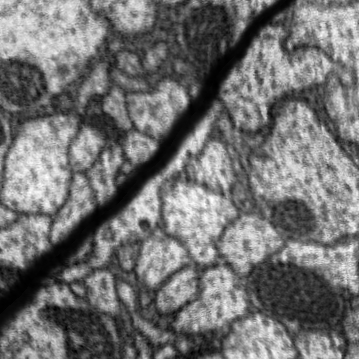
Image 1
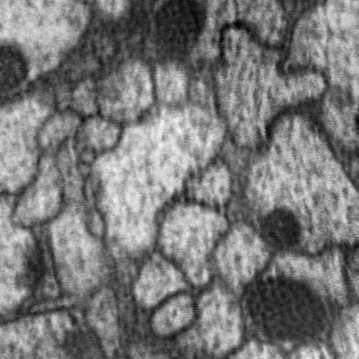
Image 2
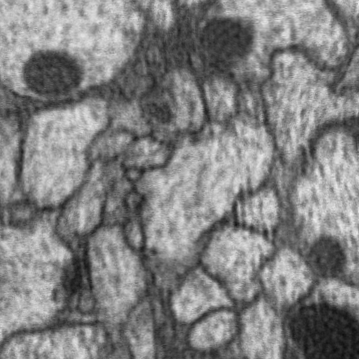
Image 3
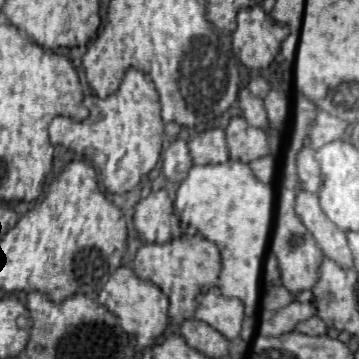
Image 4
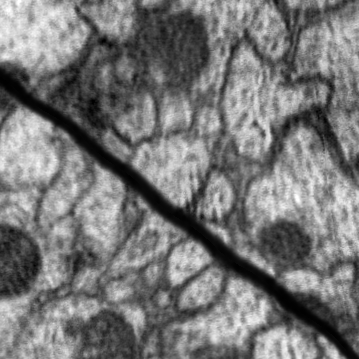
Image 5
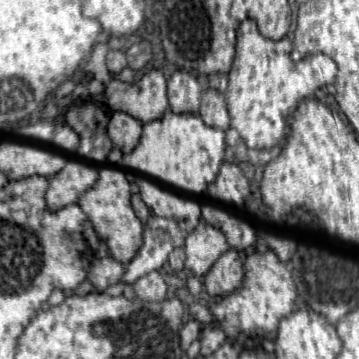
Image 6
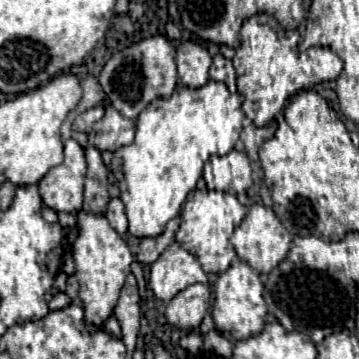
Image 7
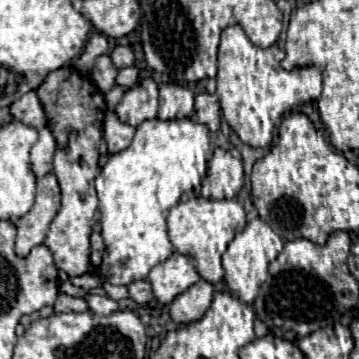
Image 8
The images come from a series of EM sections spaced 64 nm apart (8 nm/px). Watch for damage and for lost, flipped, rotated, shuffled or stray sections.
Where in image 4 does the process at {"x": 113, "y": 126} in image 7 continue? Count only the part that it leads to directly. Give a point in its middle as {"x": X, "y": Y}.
{"x": 265, "y": 170}

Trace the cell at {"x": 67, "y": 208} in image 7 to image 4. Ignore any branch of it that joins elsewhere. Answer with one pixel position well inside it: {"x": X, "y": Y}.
{"x": 331, "y": 241}

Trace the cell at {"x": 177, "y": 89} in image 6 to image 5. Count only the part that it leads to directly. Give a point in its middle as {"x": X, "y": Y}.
{"x": 176, "y": 112}

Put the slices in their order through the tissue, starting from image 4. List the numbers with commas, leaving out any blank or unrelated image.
4, 8, 5, 6, 1, 2, 3, 7

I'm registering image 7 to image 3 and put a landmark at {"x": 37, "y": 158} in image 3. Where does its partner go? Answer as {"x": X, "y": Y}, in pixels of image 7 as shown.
{"x": 8, "y": 146}

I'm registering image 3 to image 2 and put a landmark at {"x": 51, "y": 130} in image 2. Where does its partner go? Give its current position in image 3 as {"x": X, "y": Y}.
{"x": 101, "y": 144}

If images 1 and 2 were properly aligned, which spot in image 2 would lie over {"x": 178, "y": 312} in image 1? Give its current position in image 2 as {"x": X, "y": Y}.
{"x": 175, "y": 336}

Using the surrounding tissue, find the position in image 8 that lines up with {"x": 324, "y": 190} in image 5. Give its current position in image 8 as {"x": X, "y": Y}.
{"x": 317, "y": 166}

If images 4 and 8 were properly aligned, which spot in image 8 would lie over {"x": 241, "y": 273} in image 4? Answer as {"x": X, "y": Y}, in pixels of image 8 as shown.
{"x": 148, "y": 243}

